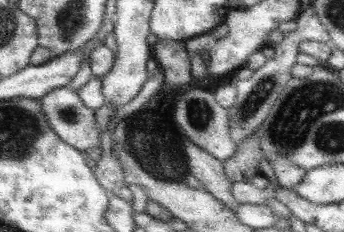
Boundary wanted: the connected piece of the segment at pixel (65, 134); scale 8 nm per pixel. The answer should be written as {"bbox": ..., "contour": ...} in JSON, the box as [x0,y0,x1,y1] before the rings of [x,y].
{"bbox":[41,87,102,153],"contour":[[[63,87],[45,95],[41,101],[42,115],[61,139],[85,153],[102,149],[95,111],[81,100],[77,90]]]}

